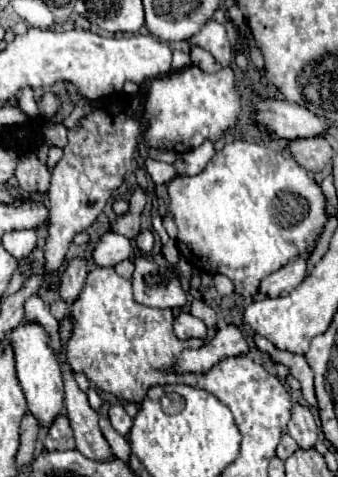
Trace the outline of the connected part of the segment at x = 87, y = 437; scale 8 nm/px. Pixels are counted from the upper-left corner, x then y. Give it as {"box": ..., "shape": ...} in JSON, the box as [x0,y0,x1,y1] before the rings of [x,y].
{"box":[60,318,112,460],"shape":[[[72,318],[60,320],[60,368],[64,378],[64,404],[68,410],[68,420],[74,432],[76,448],[92,460],[112,458],[112,450],[98,428],[98,414],[90,408],[86,392],[82,392],[74,380],[74,372],[66,360],[66,342],[72,334]]]}

